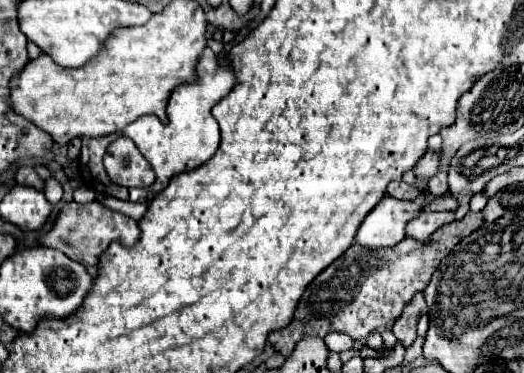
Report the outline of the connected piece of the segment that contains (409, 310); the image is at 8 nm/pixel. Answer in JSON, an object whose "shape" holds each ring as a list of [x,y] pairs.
{"shape":[[[416,294],[416,298],[412,298],[412,302],[404,308],[402,316],[394,322],[392,332],[398,338],[398,342],[404,344],[404,348],[408,348],[416,340],[416,322],[424,312],[428,312],[424,294]]]}

